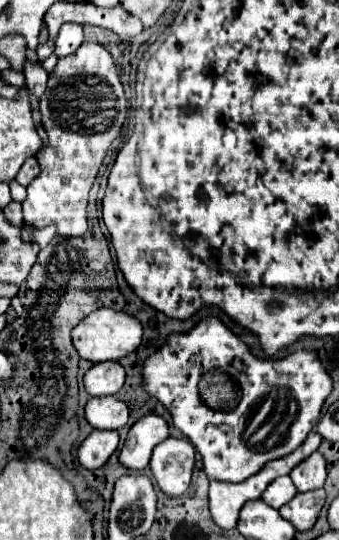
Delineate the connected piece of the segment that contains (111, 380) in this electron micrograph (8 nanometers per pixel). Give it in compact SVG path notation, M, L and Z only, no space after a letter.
M103 361L95 363L85 373L85 391L91 397L101 395L115 395L125 383L125 371L117 361Z

